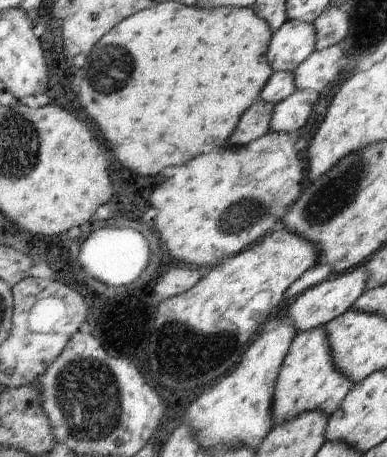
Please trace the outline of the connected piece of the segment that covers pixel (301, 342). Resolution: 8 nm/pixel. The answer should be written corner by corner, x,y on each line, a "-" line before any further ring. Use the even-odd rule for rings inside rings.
324,326
296,334
274,385
271,410
273,426
313,410
329,417
337,411
353,384
346,375
334,367

